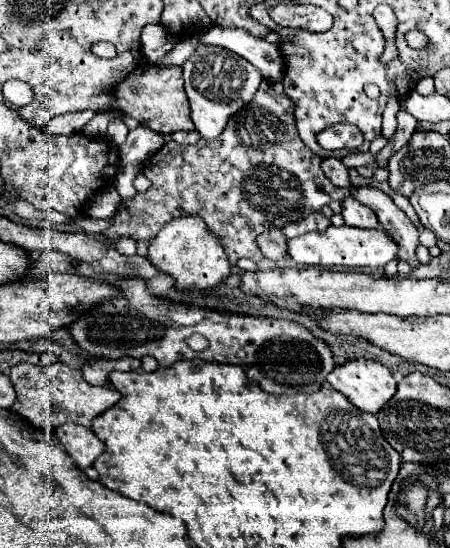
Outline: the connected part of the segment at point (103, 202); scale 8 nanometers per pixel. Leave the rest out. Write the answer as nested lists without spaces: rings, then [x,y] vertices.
[[[114,187],[106,189],[106,191],[100,191],[94,199],[92,199],[92,205],[88,209],[88,217],[94,217],[94,219],[106,219],[106,217],[112,217],[120,205],[120,195],[116,193]]]

